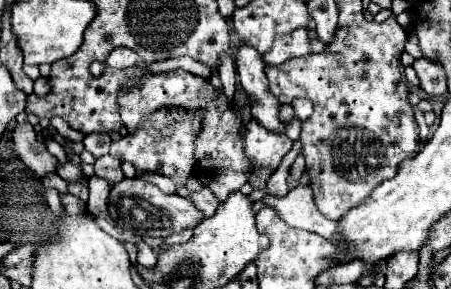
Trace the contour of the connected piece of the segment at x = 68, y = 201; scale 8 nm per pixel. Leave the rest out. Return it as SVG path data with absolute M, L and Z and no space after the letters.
M60 193L60 199L62 199L64 209L68 213L82 213L86 209L86 203L82 199L78 199L76 195L72 195L72 193Z

